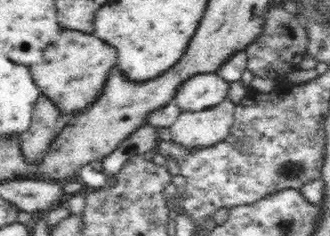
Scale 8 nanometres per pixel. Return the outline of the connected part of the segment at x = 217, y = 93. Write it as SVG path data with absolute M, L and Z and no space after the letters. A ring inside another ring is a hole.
M216 73L195 75L179 87L174 104L182 113L201 112L216 107L227 98L230 85Z

